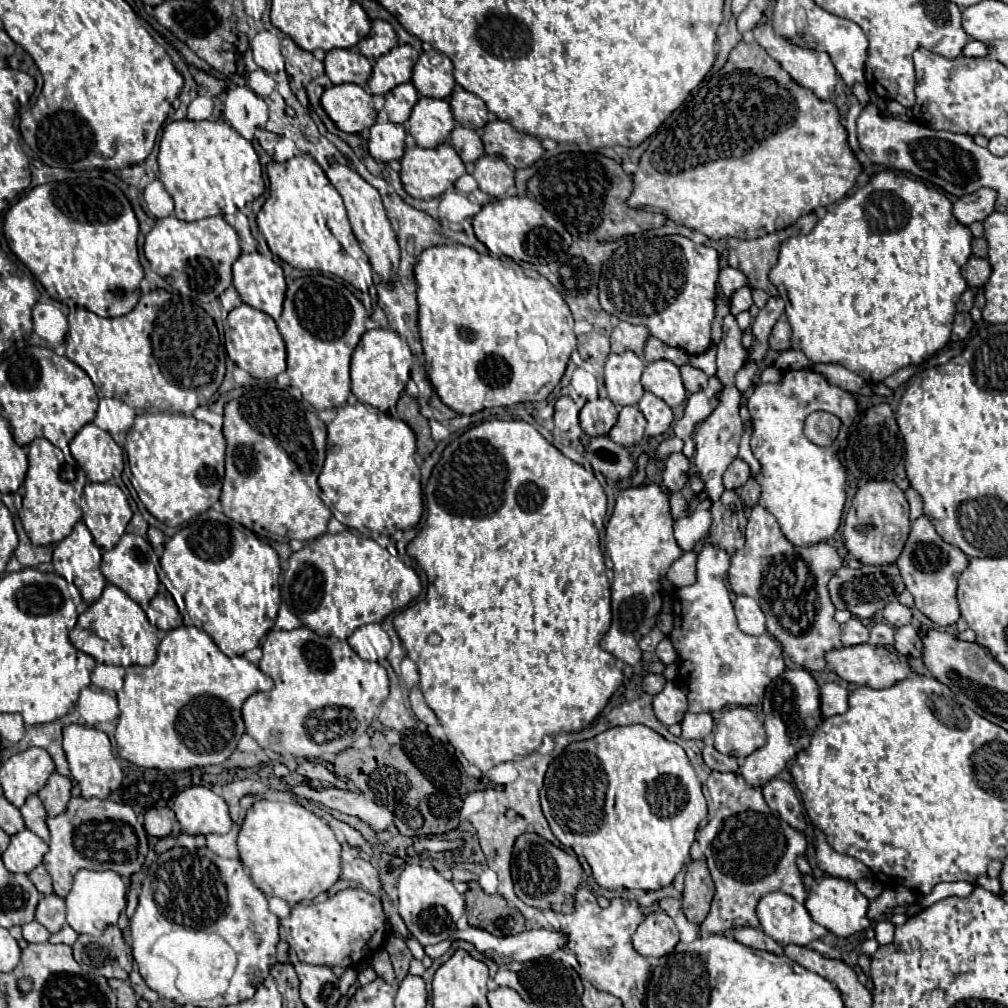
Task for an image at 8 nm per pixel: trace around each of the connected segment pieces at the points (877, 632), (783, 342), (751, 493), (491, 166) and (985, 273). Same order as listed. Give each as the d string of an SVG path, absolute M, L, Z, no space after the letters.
M874 623L870 627L870 645L880 645L880 647L892 647L894 645L894 629L886 623Z
M780 317L770 335L770 349L778 351L778 353L790 349L790 335L792 335L792 329L790 329L786 317Z
M748 479L746 481L746 485L742 487L742 491L740 491L740 497L742 497L742 501L744 501L744 505L746 507L754 507L756 503L758 503L758 497L760 497L760 485L756 483L756 479Z
M492 155L480 157L476 161L476 169L472 175L480 191L492 197L504 195L514 185L514 171L510 169L510 165L506 165L500 157L492 157Z
M970 257L968 263L962 267L962 277L966 279L970 289L980 289L986 285L988 277L990 277L990 263L988 259L978 259L978 257Z

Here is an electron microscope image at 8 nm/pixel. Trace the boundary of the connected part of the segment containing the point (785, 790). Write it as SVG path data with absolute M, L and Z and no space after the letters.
M772 779L762 787L762 795L768 807L774 809L790 827L798 829L800 833L806 831L806 819L802 815L802 805L790 783L782 779Z

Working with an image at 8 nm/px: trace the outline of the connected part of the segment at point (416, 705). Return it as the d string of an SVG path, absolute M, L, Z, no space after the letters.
M414 687L414 689L410 691L410 705L412 705L414 715L416 715L422 723L426 723L426 725L436 725L436 723L438 723L438 719L436 719L436 715L434 715L434 711L424 703L422 691L420 691L418 687Z

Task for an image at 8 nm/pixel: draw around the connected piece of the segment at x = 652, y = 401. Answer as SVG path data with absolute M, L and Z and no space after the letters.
M644 393L644 397L638 403L638 409L642 411L642 415L648 421L648 425L646 425L648 437L662 435L670 427L670 423L674 421L672 409L660 397L656 397L652 393Z

